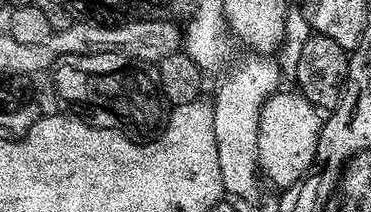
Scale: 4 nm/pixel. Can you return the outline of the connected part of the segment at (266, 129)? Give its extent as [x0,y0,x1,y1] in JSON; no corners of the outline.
[258,91,323,189]

